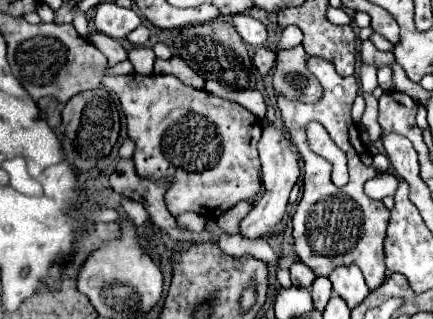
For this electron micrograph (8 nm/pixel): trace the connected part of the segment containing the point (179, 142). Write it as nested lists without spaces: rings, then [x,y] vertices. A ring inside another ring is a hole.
[[[129,74],[129,76],[105,76],[103,86],[113,90],[121,102],[127,118],[127,132],[135,140],[133,162],[143,178],[171,178],[173,184],[167,190],[165,204],[171,214],[197,212],[203,216],[219,218],[241,200],[253,200],[261,192],[261,162],[257,156],[257,142],[261,138],[261,122],[243,106],[213,96],[205,90],[185,86],[173,74]]]

